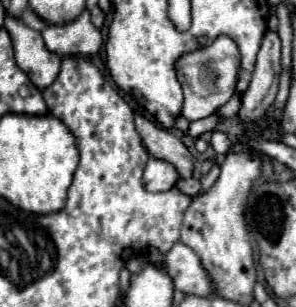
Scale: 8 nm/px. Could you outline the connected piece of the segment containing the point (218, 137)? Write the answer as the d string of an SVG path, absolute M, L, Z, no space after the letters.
M213 130L210 146L215 150L215 152L226 154L230 150L231 143L225 133Z

